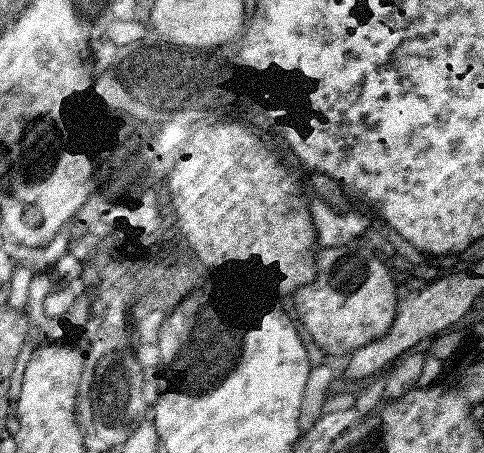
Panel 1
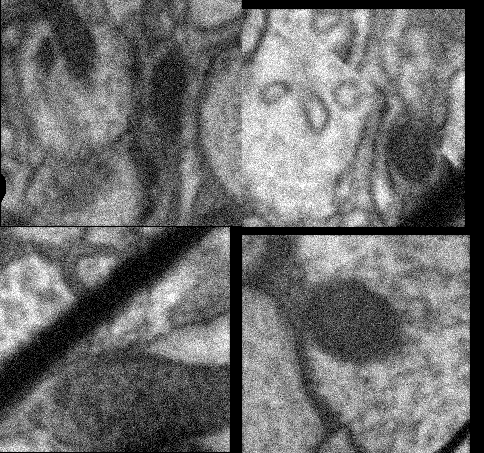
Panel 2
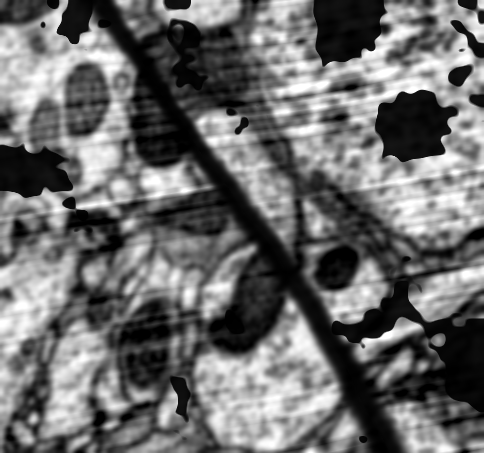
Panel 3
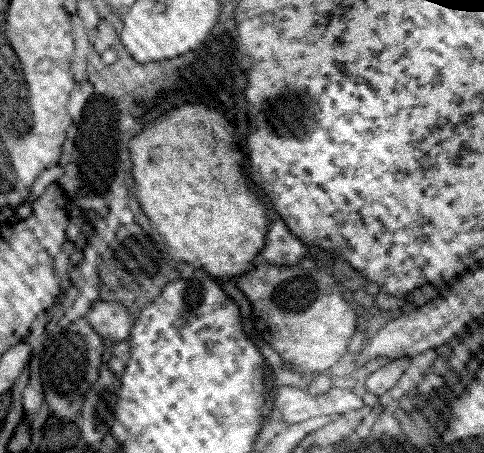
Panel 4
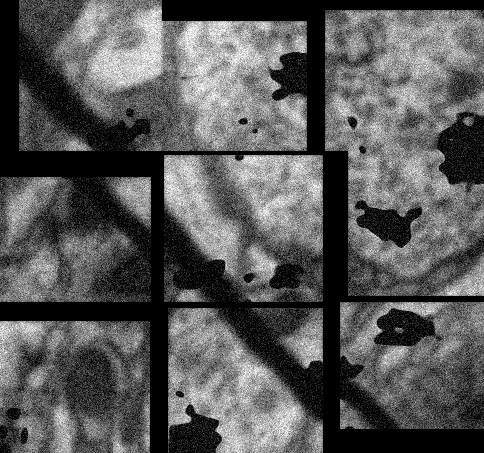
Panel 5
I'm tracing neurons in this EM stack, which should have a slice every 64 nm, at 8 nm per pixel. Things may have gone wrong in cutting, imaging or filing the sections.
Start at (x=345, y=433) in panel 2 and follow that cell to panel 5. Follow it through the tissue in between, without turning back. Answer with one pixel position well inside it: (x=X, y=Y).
(x=262, y=269)

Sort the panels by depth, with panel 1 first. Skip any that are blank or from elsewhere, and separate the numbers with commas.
1, 3, 5, 4, 2

